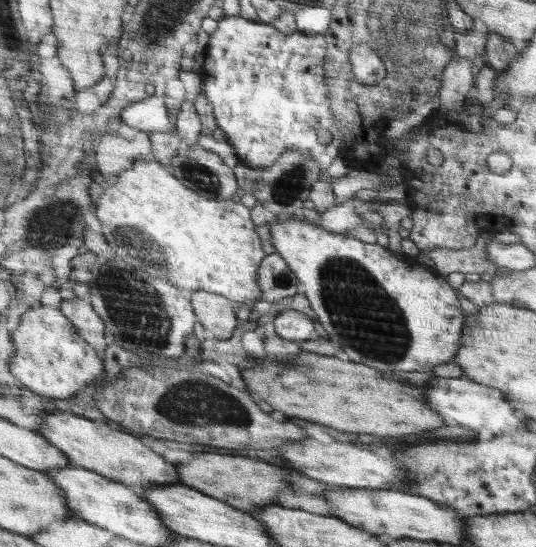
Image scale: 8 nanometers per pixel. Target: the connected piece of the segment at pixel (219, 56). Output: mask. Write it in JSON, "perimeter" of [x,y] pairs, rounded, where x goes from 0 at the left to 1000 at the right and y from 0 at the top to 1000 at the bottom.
{"perimeter":[[[422,29],[407,38],[407,53],[392,66],[386,97],[381,104],[377,126],[371,132],[375,146],[379,146],[379,170],[386,177],[386,188],[397,199],[397,214],[403,227],[412,239],[420,239],[424,260],[438,274],[446,298],[457,298],[459,303],[470,307],[502,305],[513,298],[513,293],[532,280],[532,276],[558,276],[571,287],[580,287],[580,294],[595,298],[599,311],[606,314],[616,305],[618,298],[625,294],[636,272],[636,250],[631,245],[621,247],[621,256],[614,263],[599,263],[591,256],[591,243],[595,236],[610,236],[625,243],[625,225],[619,221],[616,207],[618,181],[614,181],[614,166],[606,163],[603,152],[603,112],[606,112],[606,99],[610,97],[608,66],[604,62],[576,64],[562,59],[550,59],[543,64],[530,64],[521,60],[509,46],[487,38],[457,35],[451,29]]]}

